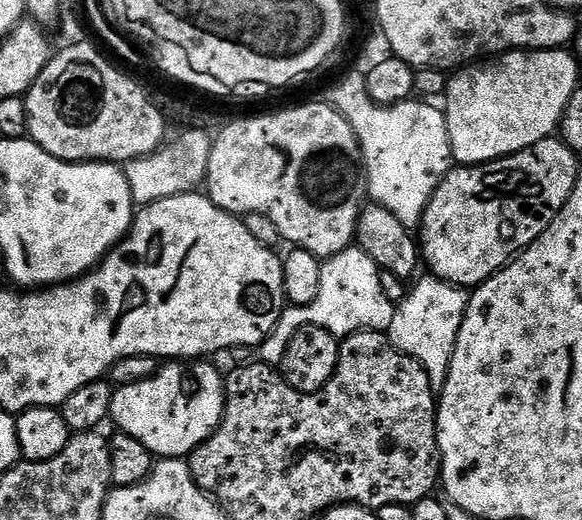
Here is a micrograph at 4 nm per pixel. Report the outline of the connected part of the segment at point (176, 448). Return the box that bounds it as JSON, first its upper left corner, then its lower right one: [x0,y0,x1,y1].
[109,360,225,459]

